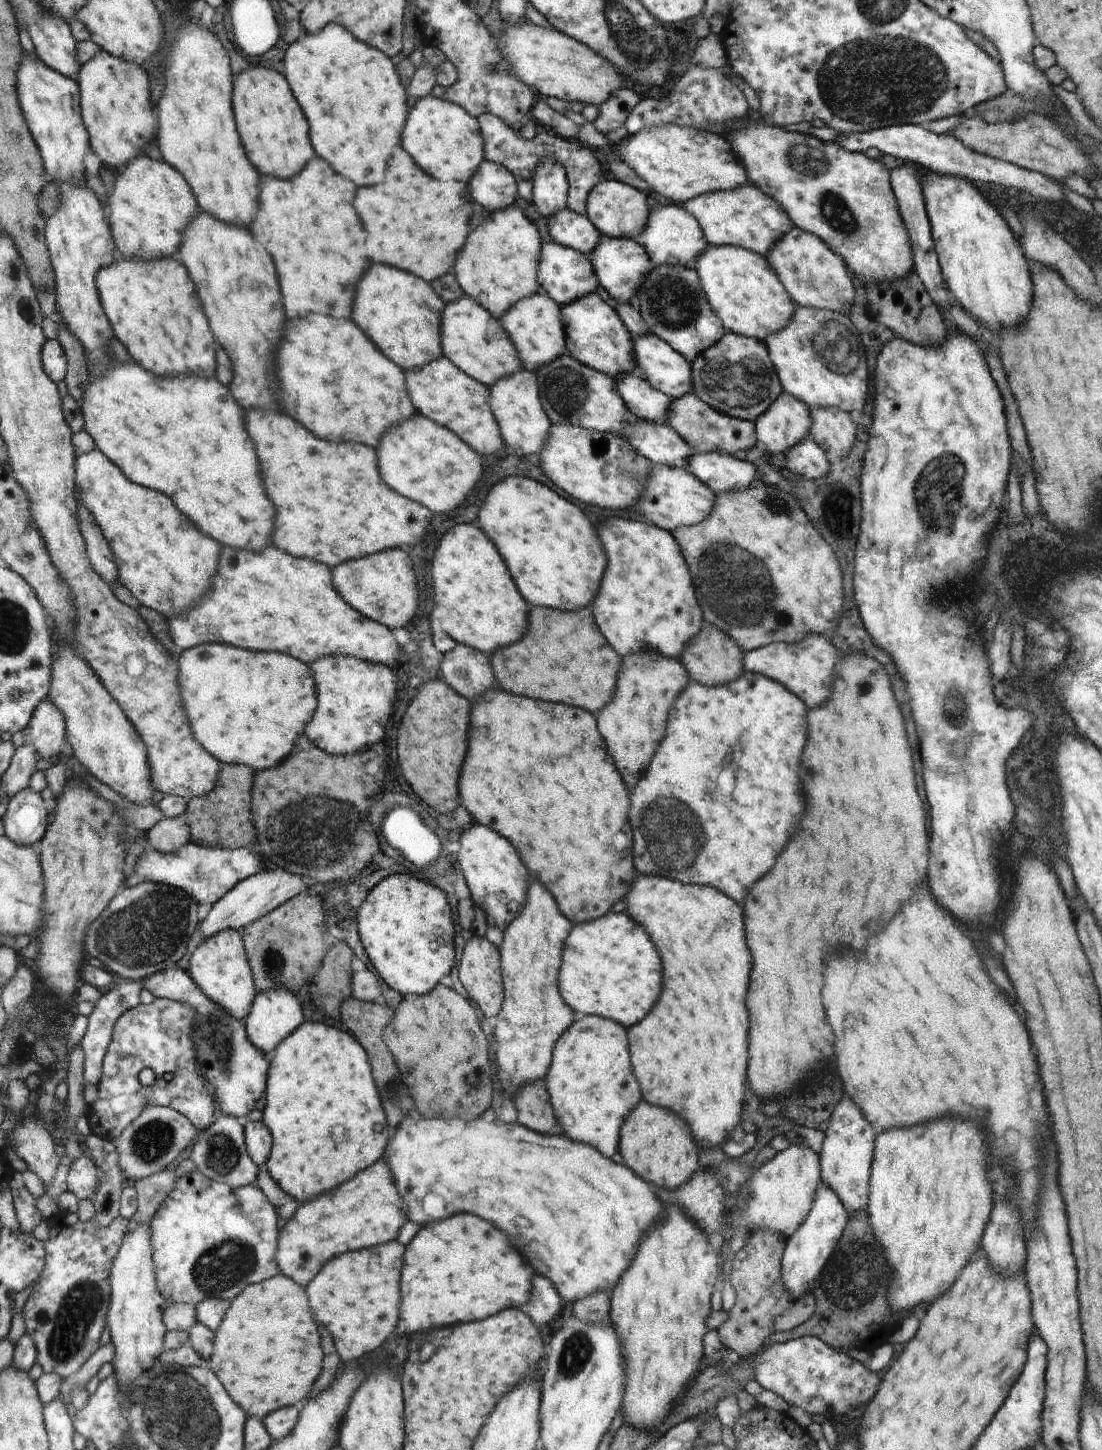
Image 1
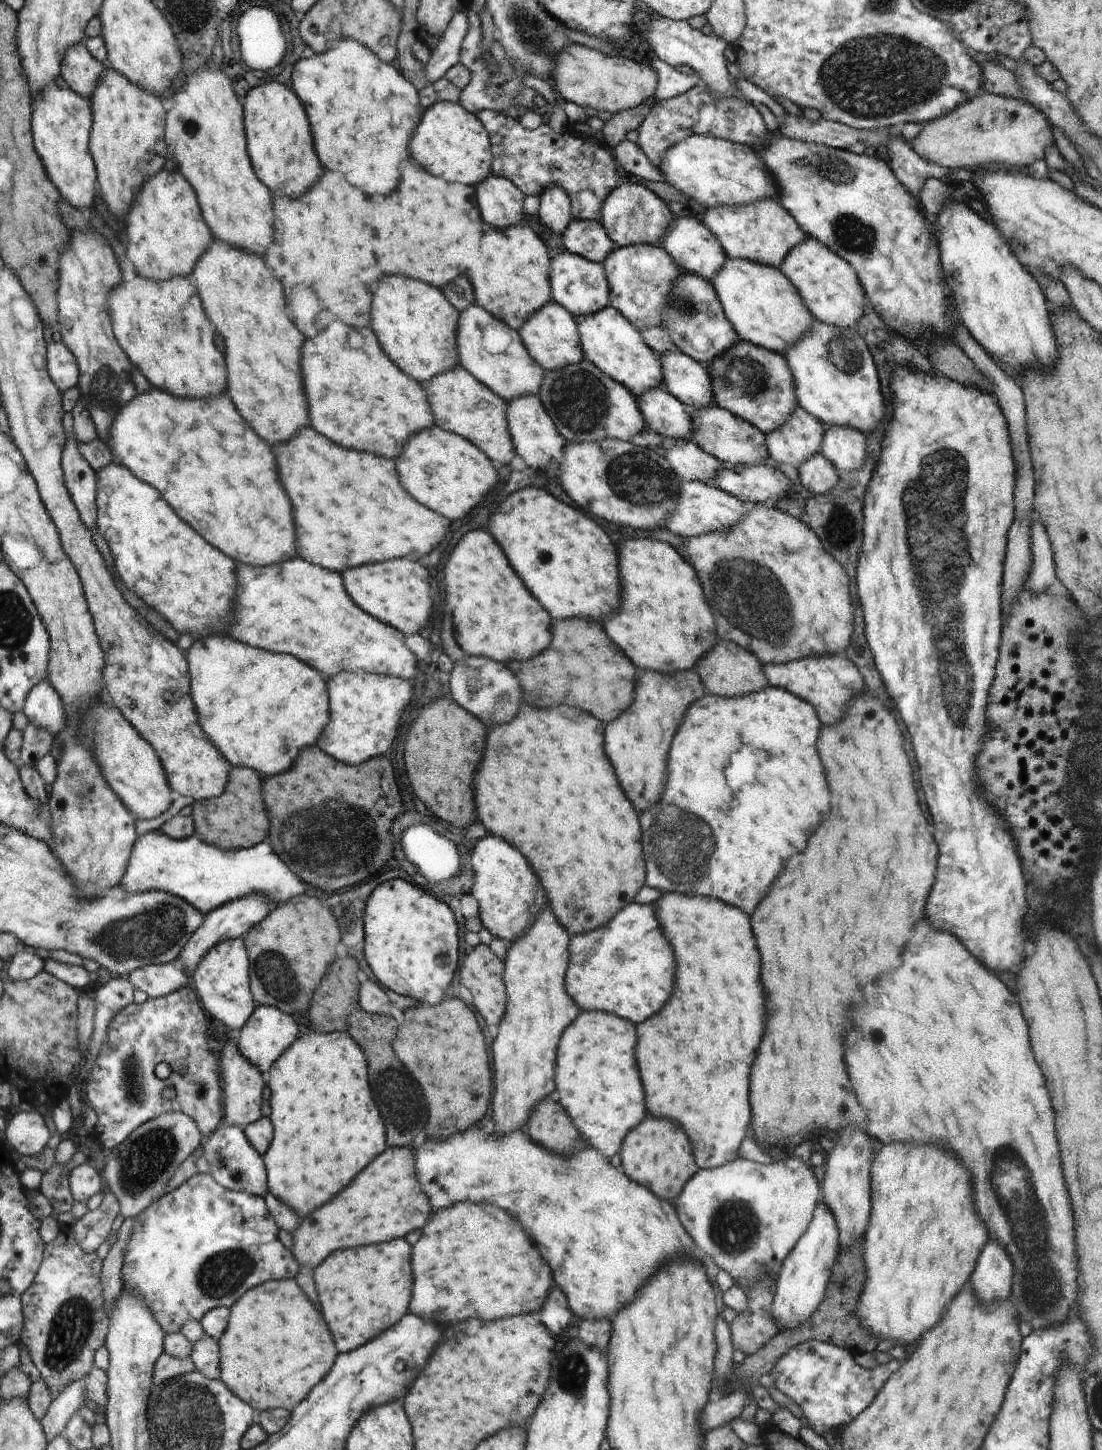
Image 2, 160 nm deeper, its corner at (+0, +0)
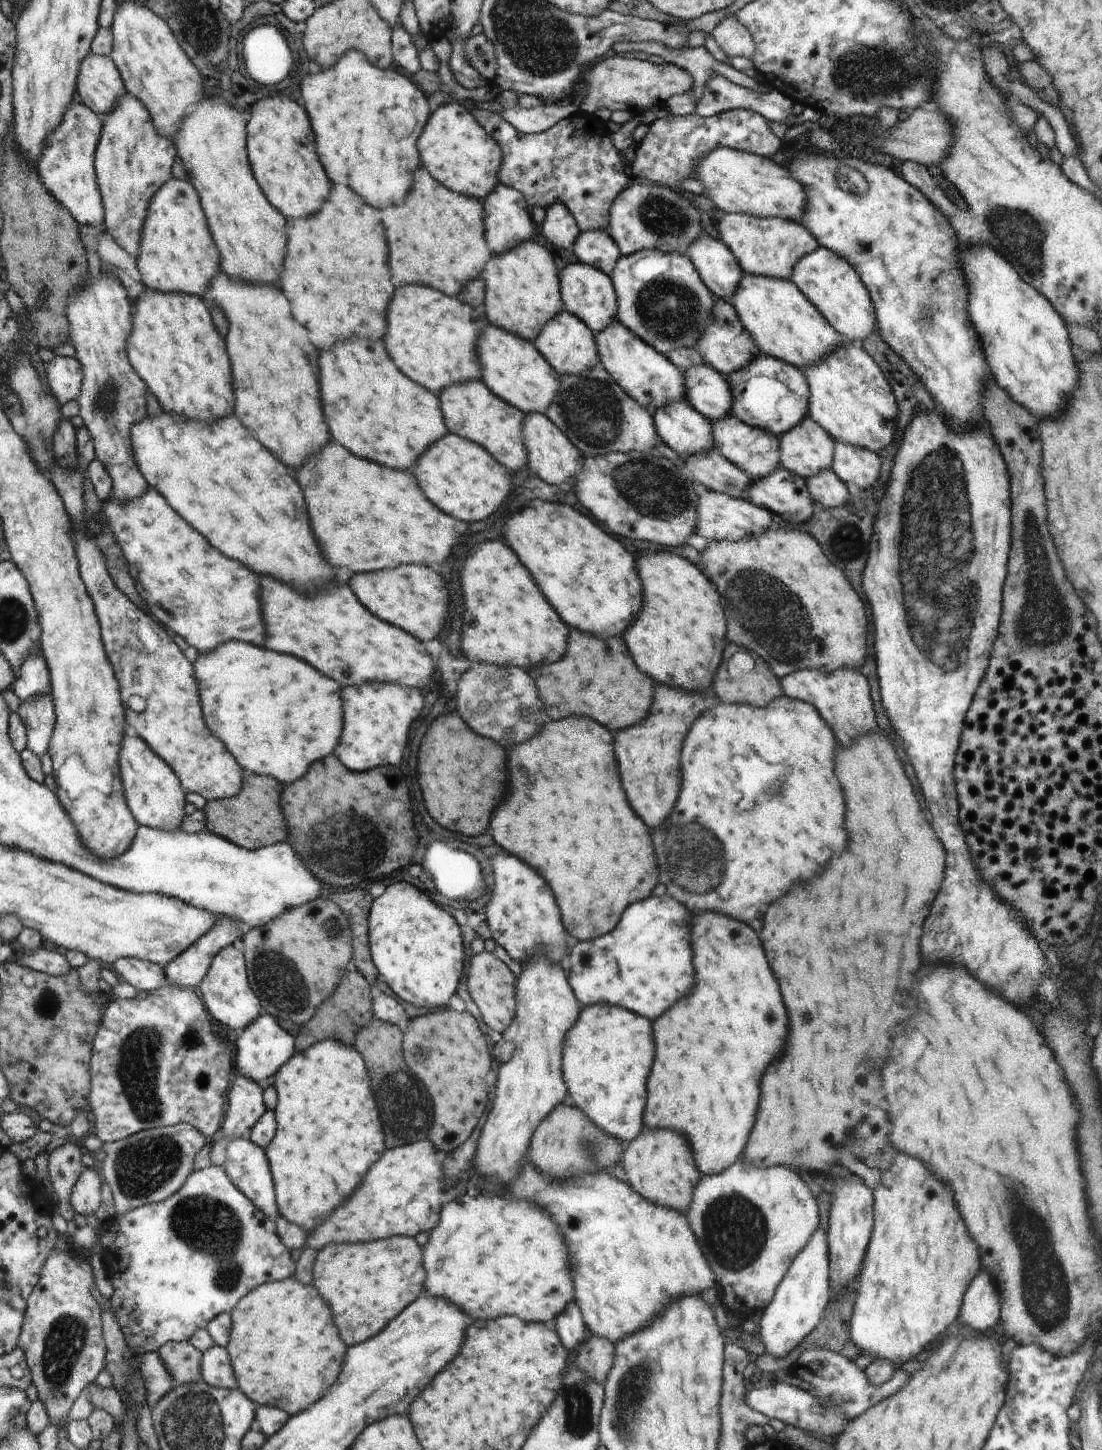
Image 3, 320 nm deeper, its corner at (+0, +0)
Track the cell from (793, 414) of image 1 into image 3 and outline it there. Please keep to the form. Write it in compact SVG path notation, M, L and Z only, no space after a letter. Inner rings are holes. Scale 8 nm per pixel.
M809 416L778 437L779 463L786 470L805 479L831 470L836 441Z

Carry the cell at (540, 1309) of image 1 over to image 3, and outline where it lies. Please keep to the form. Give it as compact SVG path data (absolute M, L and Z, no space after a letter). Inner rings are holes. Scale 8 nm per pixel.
M576 1302L570 1303L566 1310L555 1318L552 1326L556 1327L556 1332L569 1349L574 1350L578 1344L586 1340L587 1326Z

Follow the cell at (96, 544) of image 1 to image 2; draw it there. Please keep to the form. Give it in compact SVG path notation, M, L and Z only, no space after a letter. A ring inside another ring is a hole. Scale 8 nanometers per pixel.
M74 438L68 440L62 461L66 487L70 490L83 523L92 528L98 519L96 470L80 454L79 444Z

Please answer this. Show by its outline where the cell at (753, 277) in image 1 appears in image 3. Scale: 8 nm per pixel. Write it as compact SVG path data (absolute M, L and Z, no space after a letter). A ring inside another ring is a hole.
M743 273L730 304L760 354L783 360L800 370L823 361L844 342L844 337L790 280Z

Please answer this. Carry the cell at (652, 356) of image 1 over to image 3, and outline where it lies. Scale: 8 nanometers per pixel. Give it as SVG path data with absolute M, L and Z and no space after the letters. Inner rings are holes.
M706 364L692 367L684 374L688 404L711 421L732 416L733 398L725 376Z

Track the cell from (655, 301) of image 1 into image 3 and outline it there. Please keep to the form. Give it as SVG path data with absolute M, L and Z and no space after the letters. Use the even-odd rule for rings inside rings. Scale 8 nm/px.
M717 298L714 303L711 321L695 348L702 355L704 363L712 366L725 377L743 369L756 355L760 354L749 332L740 322L735 308L730 302L722 301L720 298Z

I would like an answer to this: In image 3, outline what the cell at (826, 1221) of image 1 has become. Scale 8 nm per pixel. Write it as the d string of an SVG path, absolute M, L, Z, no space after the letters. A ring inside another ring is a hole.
M818 1227L810 1242L792 1261L770 1304L763 1310L757 1334L771 1355L781 1359L788 1356L823 1318L824 1309L832 1298L828 1249L827 1231Z

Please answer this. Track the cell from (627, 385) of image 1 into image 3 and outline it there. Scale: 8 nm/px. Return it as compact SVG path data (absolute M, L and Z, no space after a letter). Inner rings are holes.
M687 401L664 407L653 415L661 439L676 454L687 457L716 449L713 422Z

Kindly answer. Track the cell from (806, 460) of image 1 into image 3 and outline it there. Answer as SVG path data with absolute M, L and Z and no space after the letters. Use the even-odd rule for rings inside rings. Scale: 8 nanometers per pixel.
M832 470L807 478L806 482L811 499L817 507L835 509L848 500L846 483Z

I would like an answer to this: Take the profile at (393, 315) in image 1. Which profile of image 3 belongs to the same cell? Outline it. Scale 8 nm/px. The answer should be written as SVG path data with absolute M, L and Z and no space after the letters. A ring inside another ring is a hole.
M400 286L396 304L392 304L392 328L388 336L384 336L384 344L388 344L388 352L396 356L396 364L400 364L416 384L422 384L438 396L455 384L482 381L482 360L479 360L477 345L488 324L486 312L476 314L470 304L462 304L426 286Z

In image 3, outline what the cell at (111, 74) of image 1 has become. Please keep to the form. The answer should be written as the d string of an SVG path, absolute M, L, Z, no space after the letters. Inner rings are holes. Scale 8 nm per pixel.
M126 94L114 111L104 122L104 140L100 141L100 156L96 156L96 172L100 172L100 188L104 188L104 204L108 204L108 220L103 220L105 231L114 238L114 242L132 256L141 252L141 239L144 235L149 205L153 197L160 192L164 184L172 178L172 162L176 160L174 143L156 130L151 113L136 97Z

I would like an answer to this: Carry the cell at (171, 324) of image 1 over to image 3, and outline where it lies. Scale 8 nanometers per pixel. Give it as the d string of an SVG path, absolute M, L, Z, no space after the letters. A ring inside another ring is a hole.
M146 288L134 303L137 304L135 330L129 337L128 356L164 412L174 412L204 424L210 424L212 416L220 420L234 414L232 370L224 338L216 332L202 298Z

